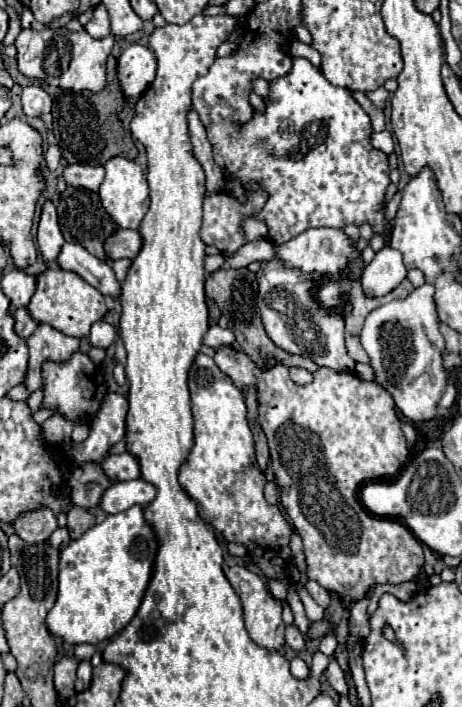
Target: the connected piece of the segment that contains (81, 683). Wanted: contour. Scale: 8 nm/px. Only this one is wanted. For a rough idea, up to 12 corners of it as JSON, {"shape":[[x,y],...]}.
{"shape":[[81,661],[77,667],[77,691],[89,687],[91,667],[89,661]]}

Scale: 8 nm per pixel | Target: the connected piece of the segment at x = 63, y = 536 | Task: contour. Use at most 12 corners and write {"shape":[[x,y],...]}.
{"shape":[[57,527],[49,539],[63,547],[71,541],[65,527]]}

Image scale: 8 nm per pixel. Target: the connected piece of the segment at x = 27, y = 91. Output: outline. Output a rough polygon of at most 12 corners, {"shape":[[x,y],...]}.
{"shape":[[23,87],[25,115],[51,111],[51,97],[41,87]]}

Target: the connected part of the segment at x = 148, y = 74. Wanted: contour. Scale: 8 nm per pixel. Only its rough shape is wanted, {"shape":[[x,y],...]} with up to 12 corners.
{"shape":[[127,45],[119,81],[127,97],[141,97],[157,73],[145,45]]}

